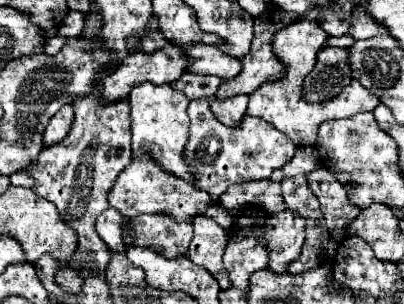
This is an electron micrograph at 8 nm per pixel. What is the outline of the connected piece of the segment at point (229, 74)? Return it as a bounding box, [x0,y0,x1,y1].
[184,44,242,80]

